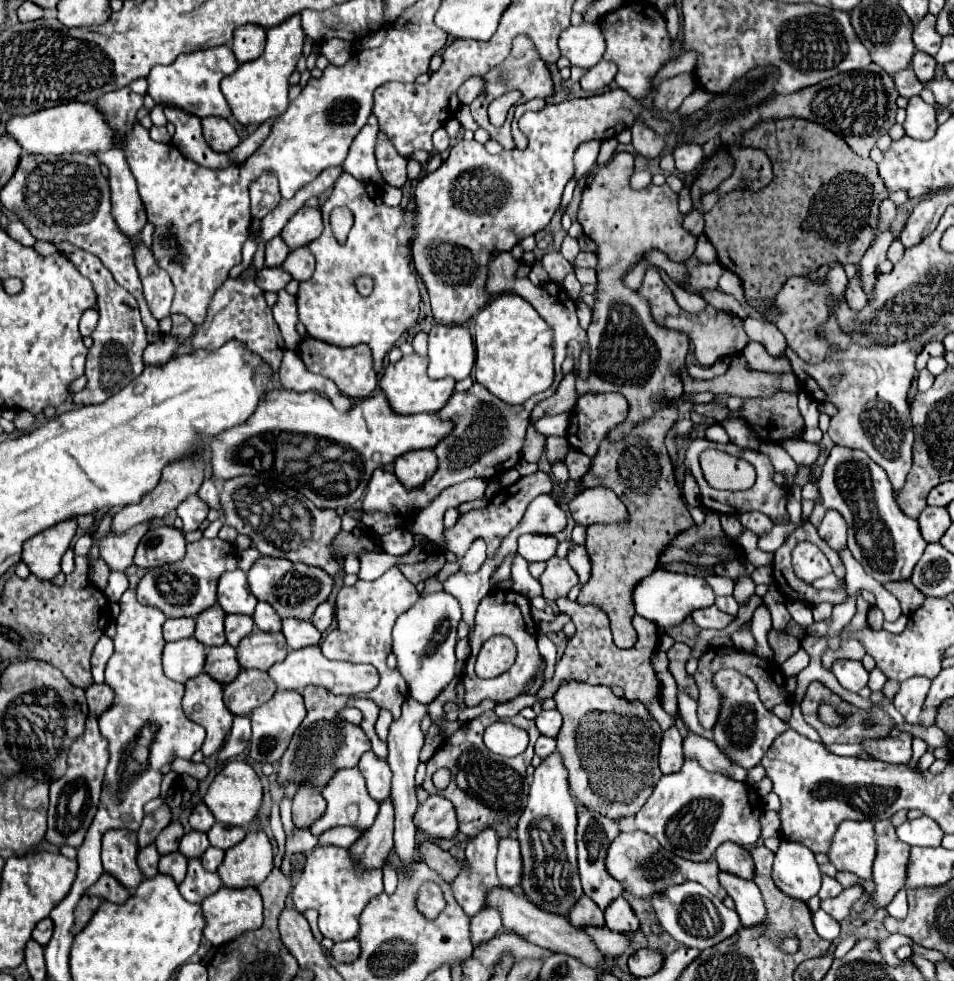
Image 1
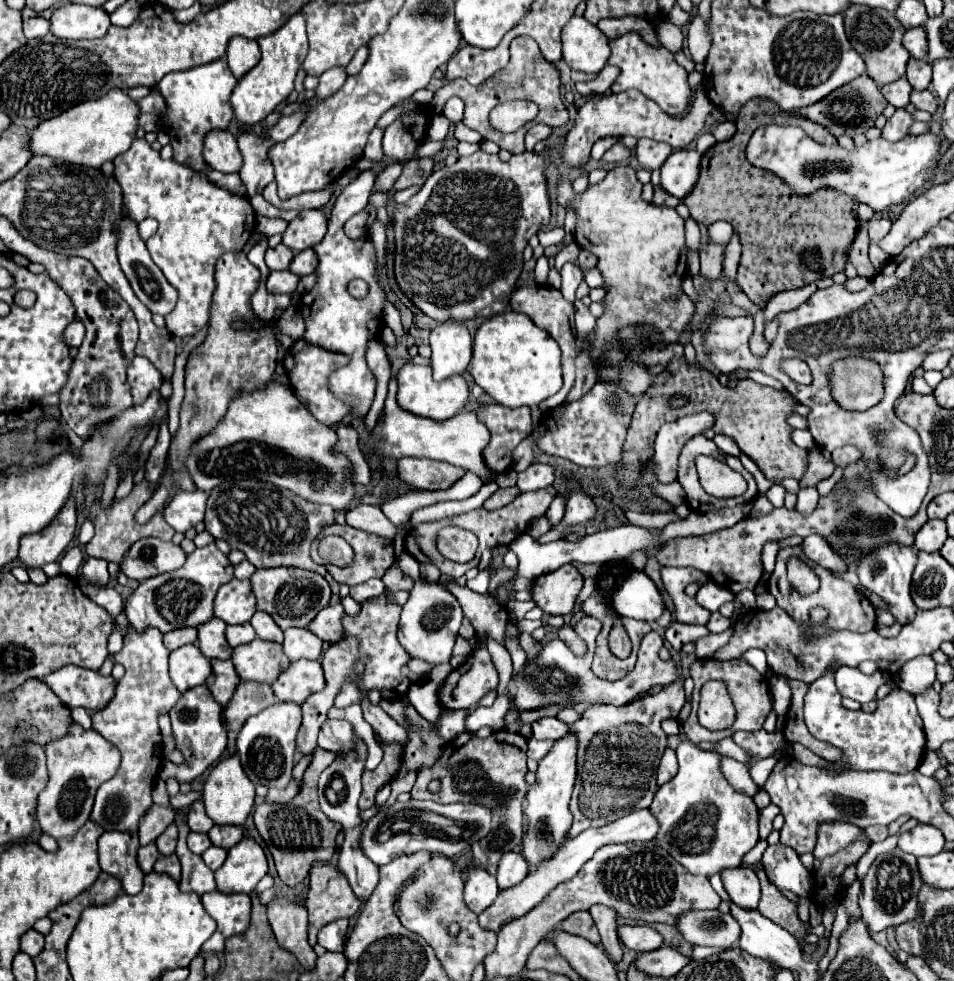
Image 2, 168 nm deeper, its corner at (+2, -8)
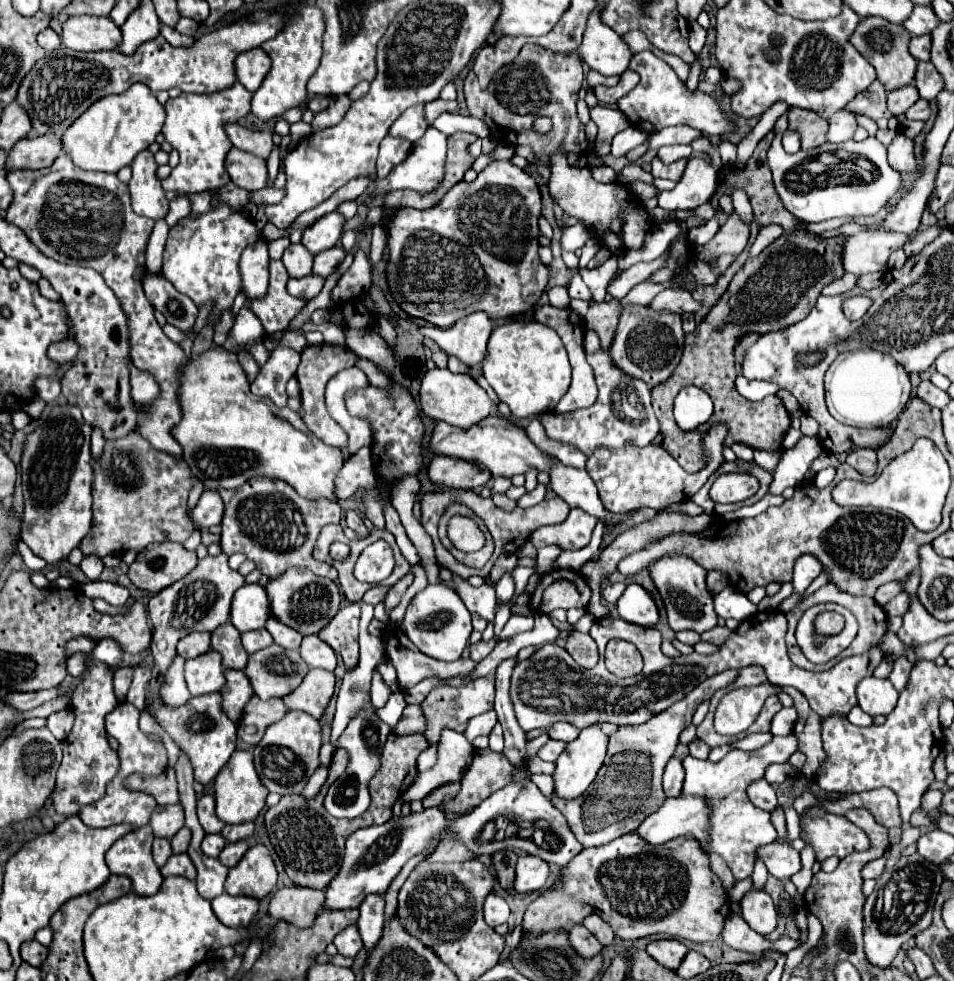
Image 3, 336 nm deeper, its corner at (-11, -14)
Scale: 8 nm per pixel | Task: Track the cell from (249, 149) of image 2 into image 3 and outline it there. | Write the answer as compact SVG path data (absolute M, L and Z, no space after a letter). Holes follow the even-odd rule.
M229 124L225 126L229 140L233 142L233 146L255 154L257 158L267 160L273 148L273 140L271 140L271 132L257 132L257 130L247 130L239 124Z

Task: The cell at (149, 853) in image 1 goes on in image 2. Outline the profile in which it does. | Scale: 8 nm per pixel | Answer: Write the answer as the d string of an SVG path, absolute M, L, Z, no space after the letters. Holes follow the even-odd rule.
M154 842L152 844L146 844L146 846L140 846L140 850L138 850L138 864L140 864L140 868L146 874L150 874L154 862L158 860L158 856L160 856L160 852L158 852L158 848L156 848Z

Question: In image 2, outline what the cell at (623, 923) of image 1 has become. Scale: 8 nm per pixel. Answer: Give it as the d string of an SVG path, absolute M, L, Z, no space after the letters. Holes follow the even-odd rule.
M620 926L620 940L636 952L652 952L664 944L664 938L650 926Z

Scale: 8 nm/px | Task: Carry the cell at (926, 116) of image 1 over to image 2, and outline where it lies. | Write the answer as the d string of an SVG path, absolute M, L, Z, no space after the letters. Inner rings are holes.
M896 110L892 118L886 120L882 128L882 138L896 142L908 134L908 126L912 124L912 116L906 110Z

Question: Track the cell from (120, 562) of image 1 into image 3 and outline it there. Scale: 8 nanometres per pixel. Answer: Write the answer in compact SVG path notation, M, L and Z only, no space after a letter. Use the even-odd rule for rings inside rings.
M131 432L127 438L117 442L107 442L99 462L93 466L93 528L89 538L81 542L83 554L95 552L99 558L107 554L141 552L153 542L173 540L183 544L191 532L193 524L187 516L187 494L191 490L191 470L185 462L177 462L165 452L157 452L141 434Z

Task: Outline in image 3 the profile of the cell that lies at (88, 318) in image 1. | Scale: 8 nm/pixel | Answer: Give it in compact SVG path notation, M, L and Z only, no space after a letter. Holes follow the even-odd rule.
M67 338L67 340L55 342L53 346L49 346L49 358L59 364L71 362L75 356L77 356L77 340L75 338Z

